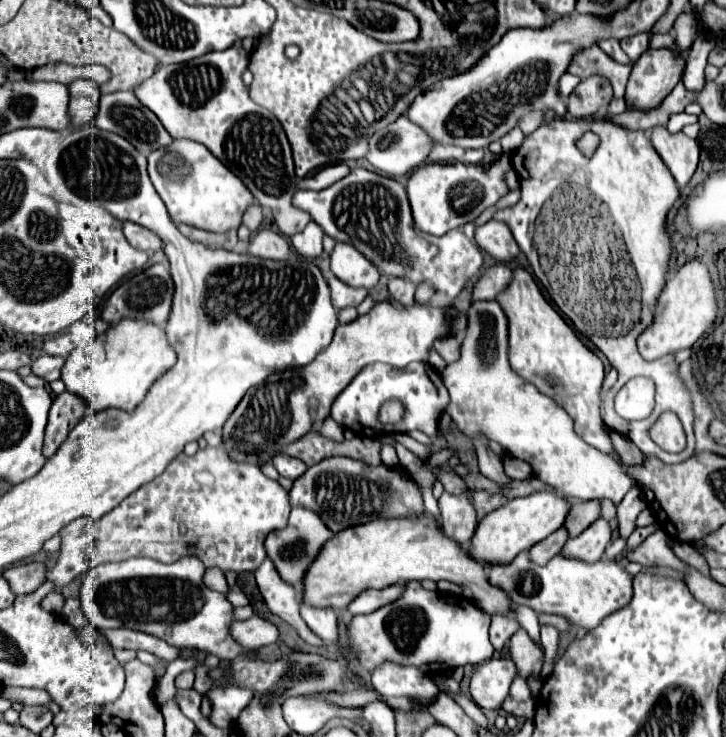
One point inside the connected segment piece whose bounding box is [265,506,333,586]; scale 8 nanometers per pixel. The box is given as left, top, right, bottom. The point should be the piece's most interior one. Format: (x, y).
(293, 549)

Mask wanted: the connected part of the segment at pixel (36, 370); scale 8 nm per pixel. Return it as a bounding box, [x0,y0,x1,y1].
[31,356,63,382]

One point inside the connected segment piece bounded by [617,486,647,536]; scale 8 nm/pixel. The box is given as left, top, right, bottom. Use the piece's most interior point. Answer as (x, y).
(629, 509)

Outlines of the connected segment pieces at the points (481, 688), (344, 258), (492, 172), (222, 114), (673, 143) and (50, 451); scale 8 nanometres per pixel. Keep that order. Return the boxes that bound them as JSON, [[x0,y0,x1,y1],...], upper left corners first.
[[469,658,515,710],[331,242,379,288],[407,154,511,236],[133,46,311,236],[651,126,699,188],[43,392,87,458]]

